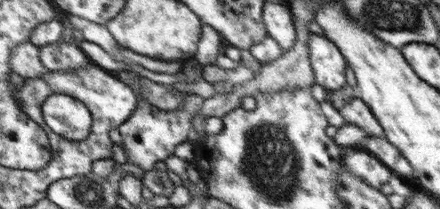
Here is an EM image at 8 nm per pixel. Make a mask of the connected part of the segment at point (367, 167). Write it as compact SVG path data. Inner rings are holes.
M365 151L349 153L345 155L343 162L345 162L345 167L351 171L351 174L377 189L388 183L393 174L388 166L385 166L377 157Z

